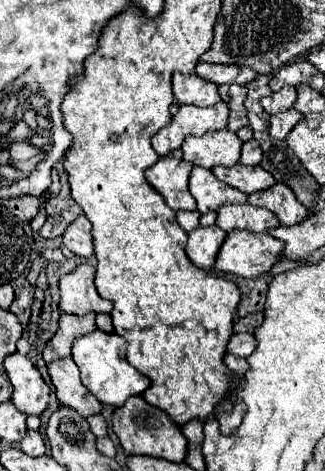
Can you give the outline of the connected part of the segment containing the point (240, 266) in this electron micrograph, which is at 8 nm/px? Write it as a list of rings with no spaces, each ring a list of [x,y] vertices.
[[[233,231],[227,235],[215,267],[223,273],[257,279],[267,275],[271,267],[283,259],[283,241],[269,233]]]

